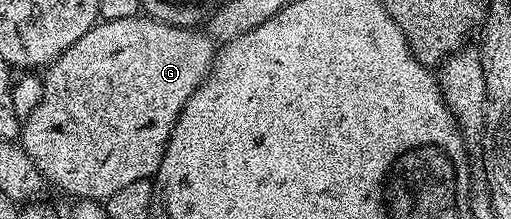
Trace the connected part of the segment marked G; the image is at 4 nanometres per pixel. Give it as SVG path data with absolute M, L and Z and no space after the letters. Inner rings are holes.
M148 16L119 20L106 18L98 21L97 25L87 32L83 32L83 36L79 36L79 40L75 40L75 44L67 48L67 52L57 57L53 65L44 71L45 87L41 90L41 99L29 115L24 115L19 135L20 146L25 149L27 156L31 156L35 168L50 187L58 186L63 193L74 194L72 197L77 200L104 200L115 196L119 188L127 188L127 184L135 184L135 180L152 179L156 175L159 164L163 160L163 152L169 143L169 134L173 131L177 117L181 115L181 109L187 104L189 97L202 86L213 68L214 39L208 33L197 33L201 32L187 26L169 26L166 22L156 22Z

